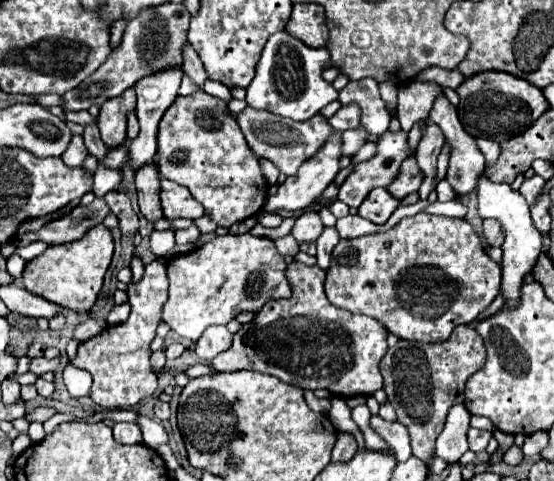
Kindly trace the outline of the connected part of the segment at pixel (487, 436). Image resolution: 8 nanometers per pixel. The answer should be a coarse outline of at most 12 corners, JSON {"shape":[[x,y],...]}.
{"shape":[[467,430],[469,450],[483,452],[491,440],[491,432]]}

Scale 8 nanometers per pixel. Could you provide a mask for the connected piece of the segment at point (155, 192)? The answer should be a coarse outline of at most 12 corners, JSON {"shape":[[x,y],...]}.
{"shape":[[143,166],[135,174],[141,216],[163,218],[159,172]]}

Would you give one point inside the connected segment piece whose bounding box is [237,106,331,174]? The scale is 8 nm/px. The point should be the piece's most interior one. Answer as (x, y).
(287, 144)

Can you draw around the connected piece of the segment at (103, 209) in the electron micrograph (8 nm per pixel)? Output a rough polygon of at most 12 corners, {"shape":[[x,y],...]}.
{"shape":[[103,198],[77,206],[37,232],[17,234],[31,242],[67,244],[81,238],[109,214]]}

